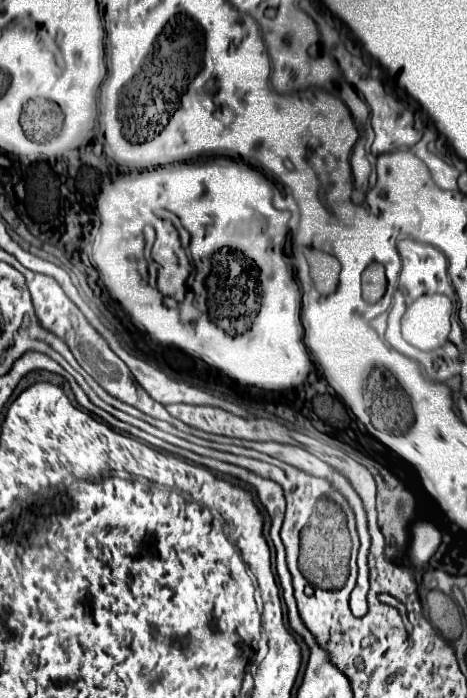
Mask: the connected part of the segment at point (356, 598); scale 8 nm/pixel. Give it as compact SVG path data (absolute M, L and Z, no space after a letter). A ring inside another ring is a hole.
M360 505L360 517L356 519L358 535L360 535L360 553L358 553L358 583L350 595L350 609L354 617L364 617L366 615L366 593L368 593L368 551L370 551L370 533L368 533L368 521L366 521L366 511L364 505Z

